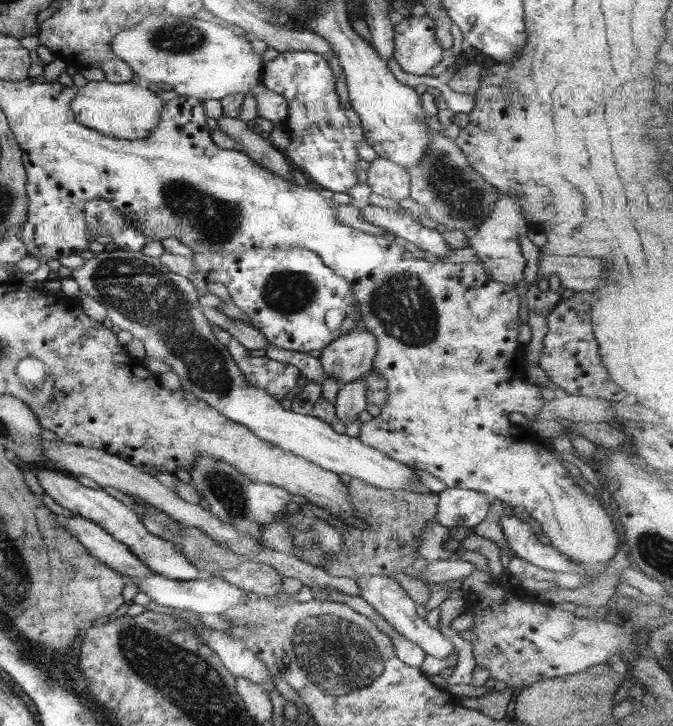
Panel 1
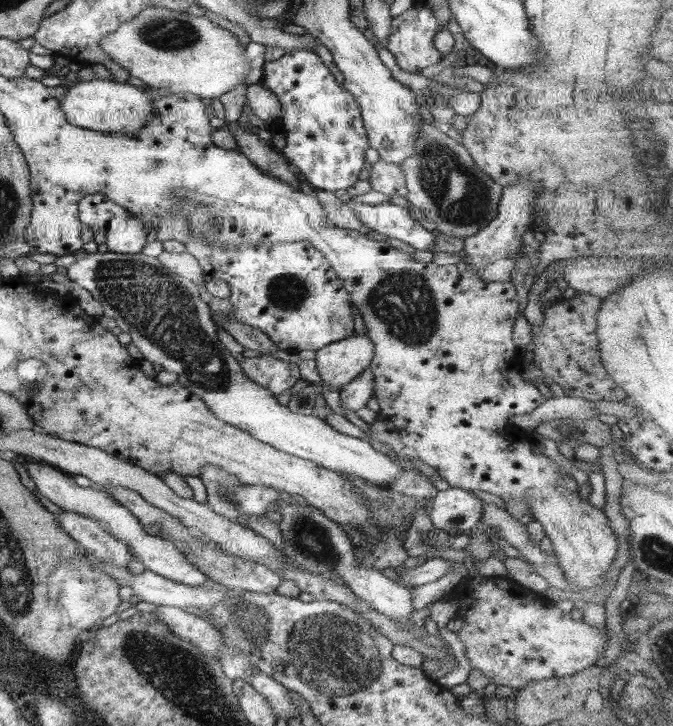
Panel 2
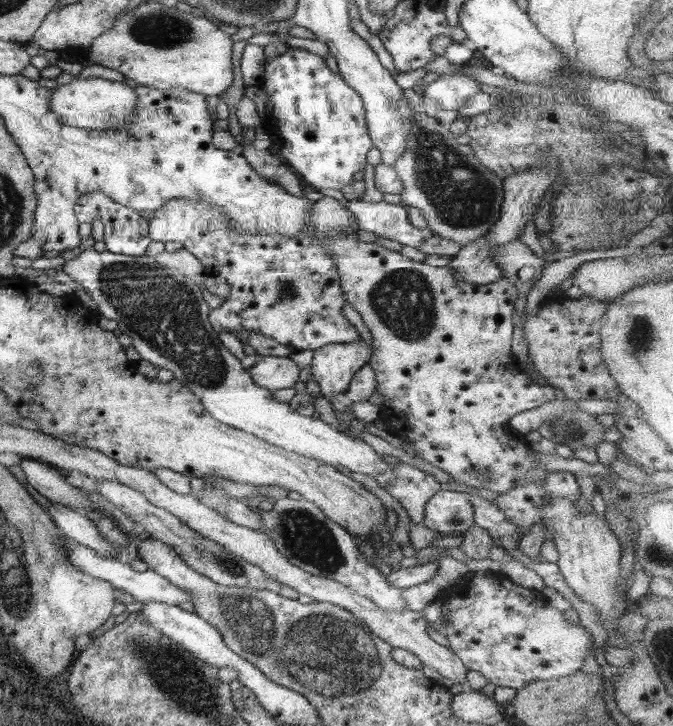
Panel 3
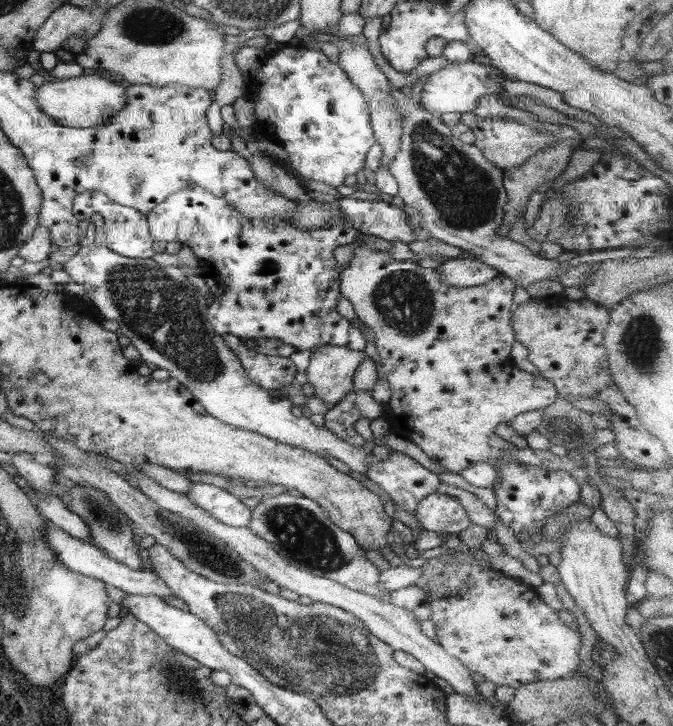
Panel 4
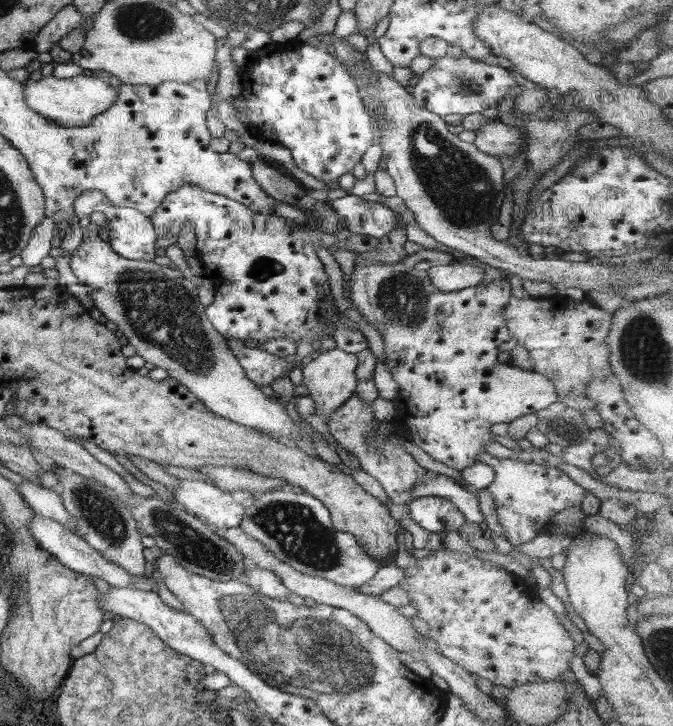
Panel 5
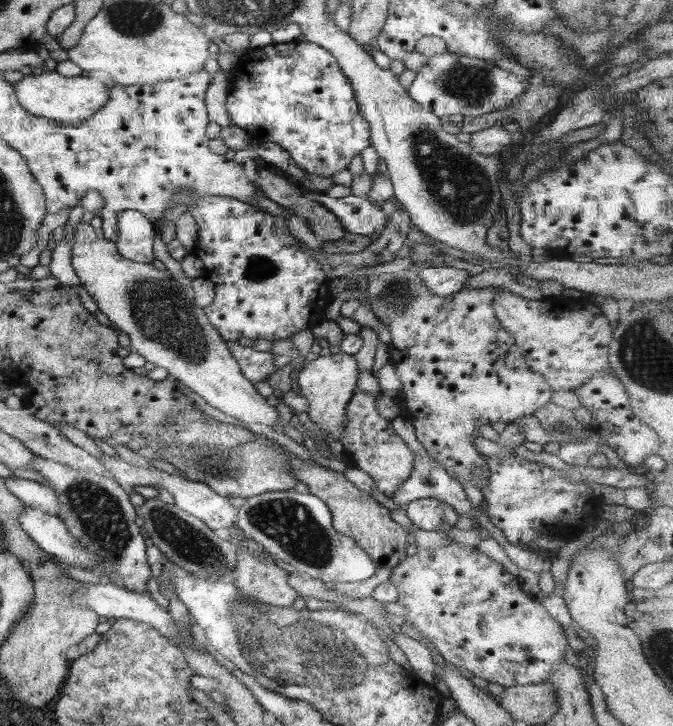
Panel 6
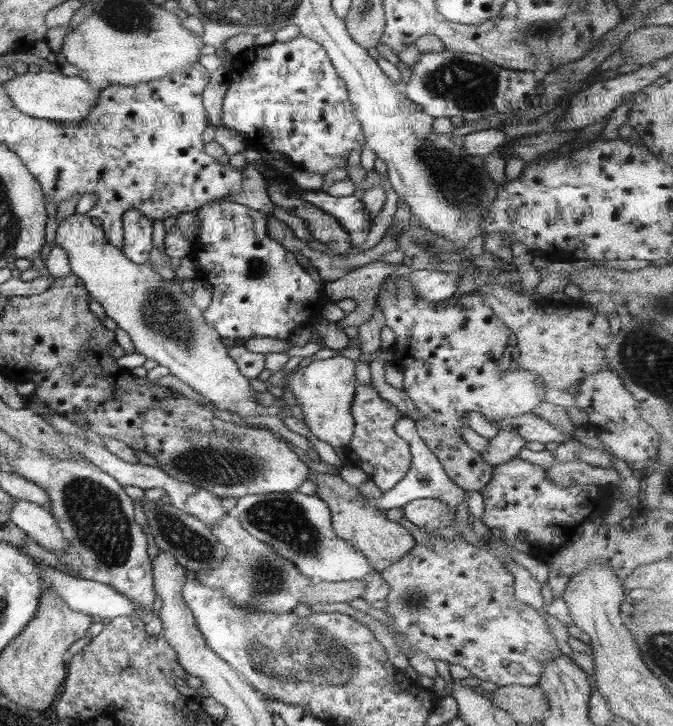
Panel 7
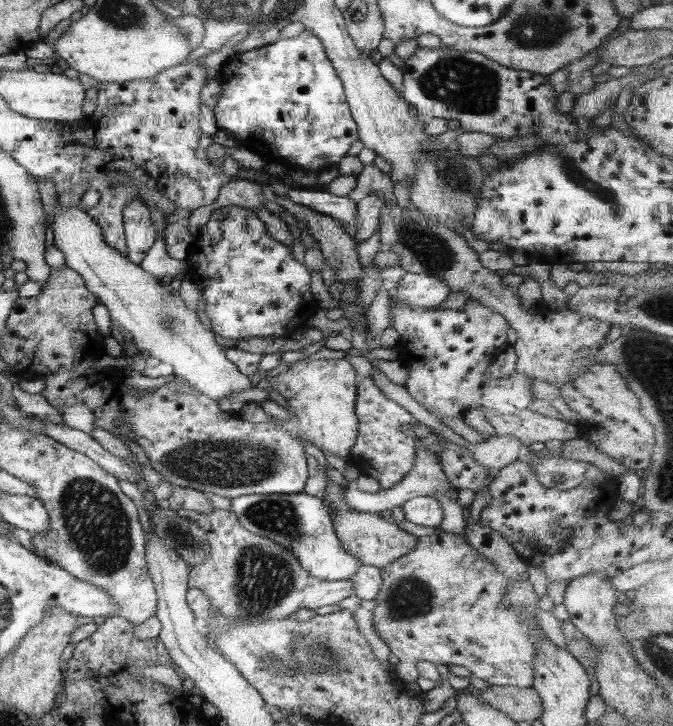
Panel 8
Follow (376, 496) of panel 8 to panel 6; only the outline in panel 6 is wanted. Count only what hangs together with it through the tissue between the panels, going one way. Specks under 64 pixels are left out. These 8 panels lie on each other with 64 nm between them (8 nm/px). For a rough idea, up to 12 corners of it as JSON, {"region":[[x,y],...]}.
{"region":[[400,416],[395,433],[414,452],[411,477],[390,498],[401,507],[437,498],[475,519],[462,485],[432,459]]}

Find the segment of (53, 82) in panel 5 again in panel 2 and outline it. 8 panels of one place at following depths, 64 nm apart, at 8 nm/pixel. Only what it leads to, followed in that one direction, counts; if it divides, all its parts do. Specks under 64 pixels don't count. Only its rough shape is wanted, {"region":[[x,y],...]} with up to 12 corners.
{"region":[[93,79],[59,102],[84,129],[137,134],[153,100],[145,88]]}

